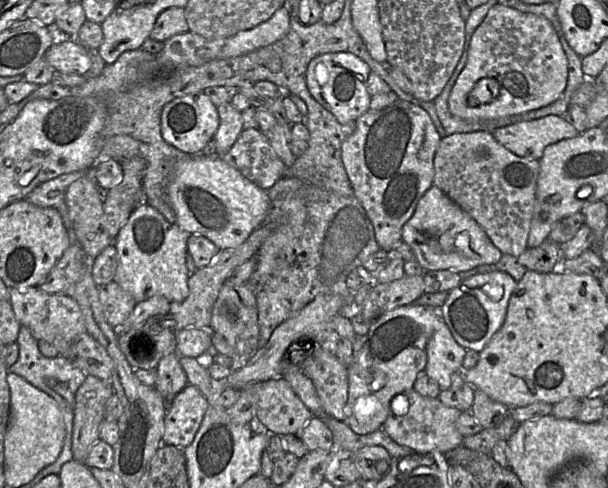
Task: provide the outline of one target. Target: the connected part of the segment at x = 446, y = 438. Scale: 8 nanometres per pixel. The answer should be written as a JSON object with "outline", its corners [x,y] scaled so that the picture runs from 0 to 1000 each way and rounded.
{"outline":[[[678,795],[648,811],[628,881],[648,906],[673,916],[684,928],[701,930],[711,924],[732,928],[760,914],[763,895],[750,877],[750,863],[758,846],[750,836],[729,830],[722,816],[697,814]]]}

